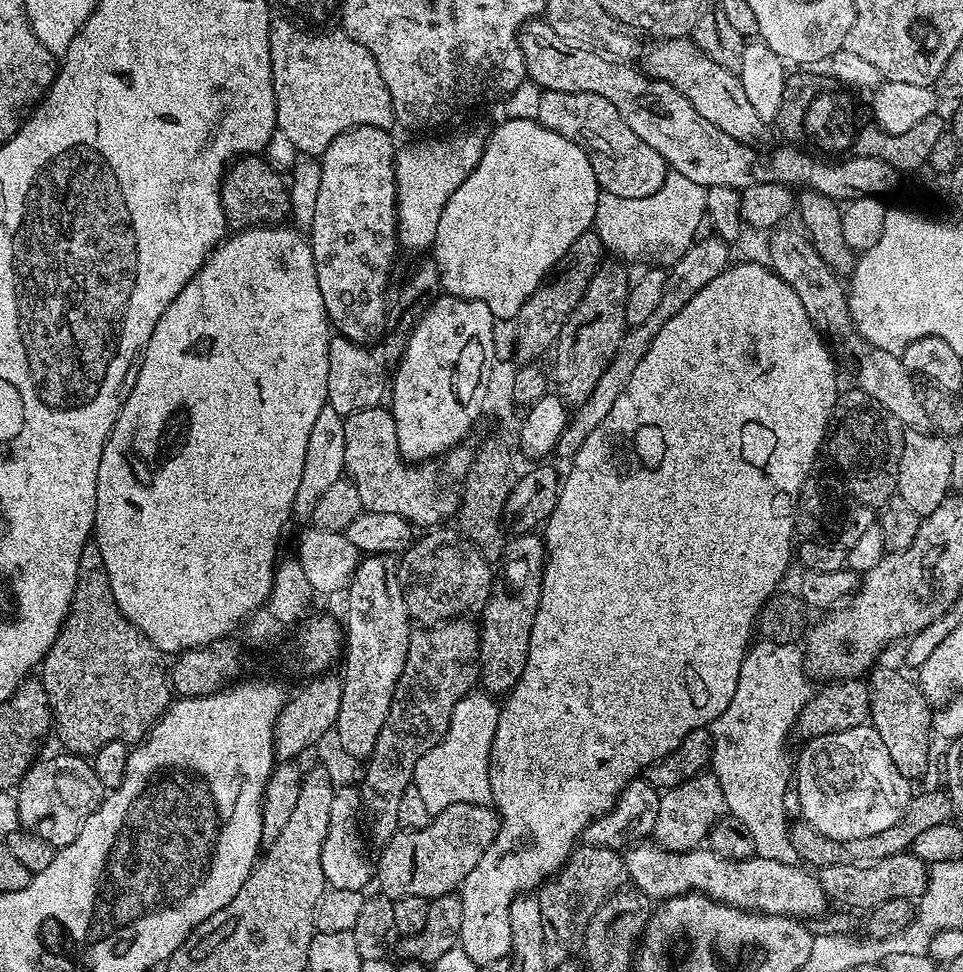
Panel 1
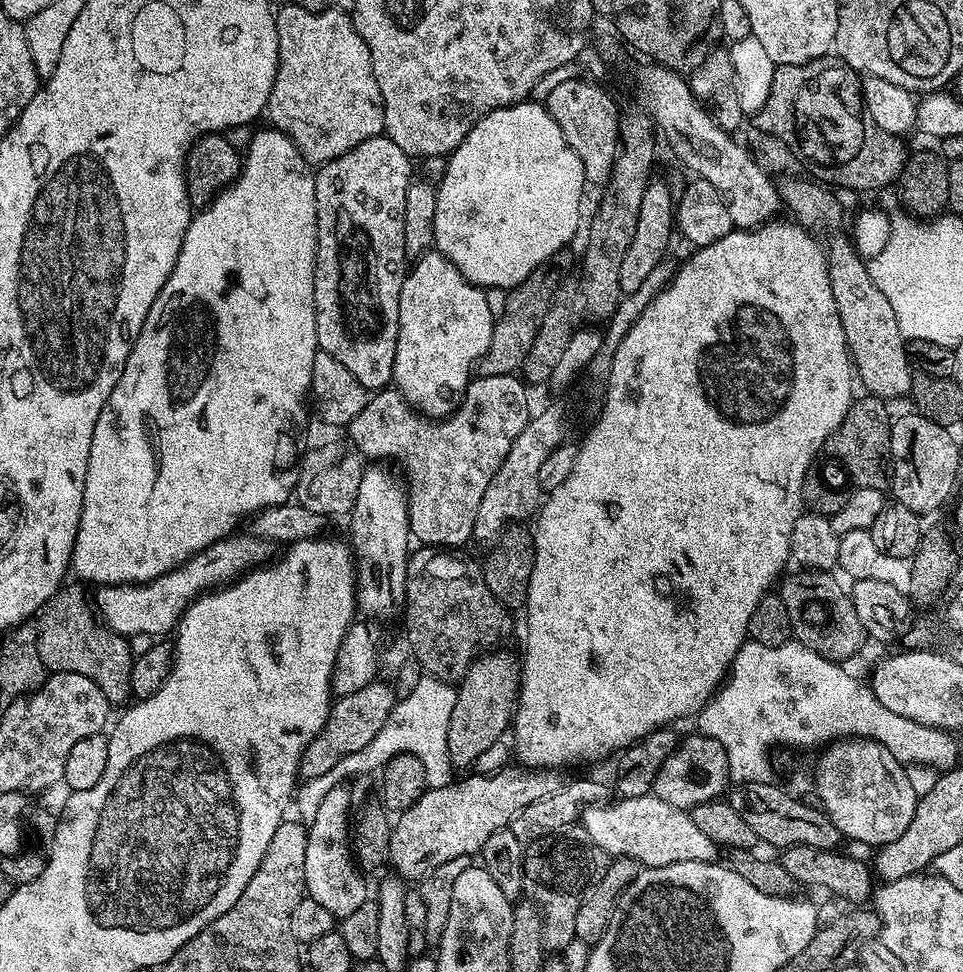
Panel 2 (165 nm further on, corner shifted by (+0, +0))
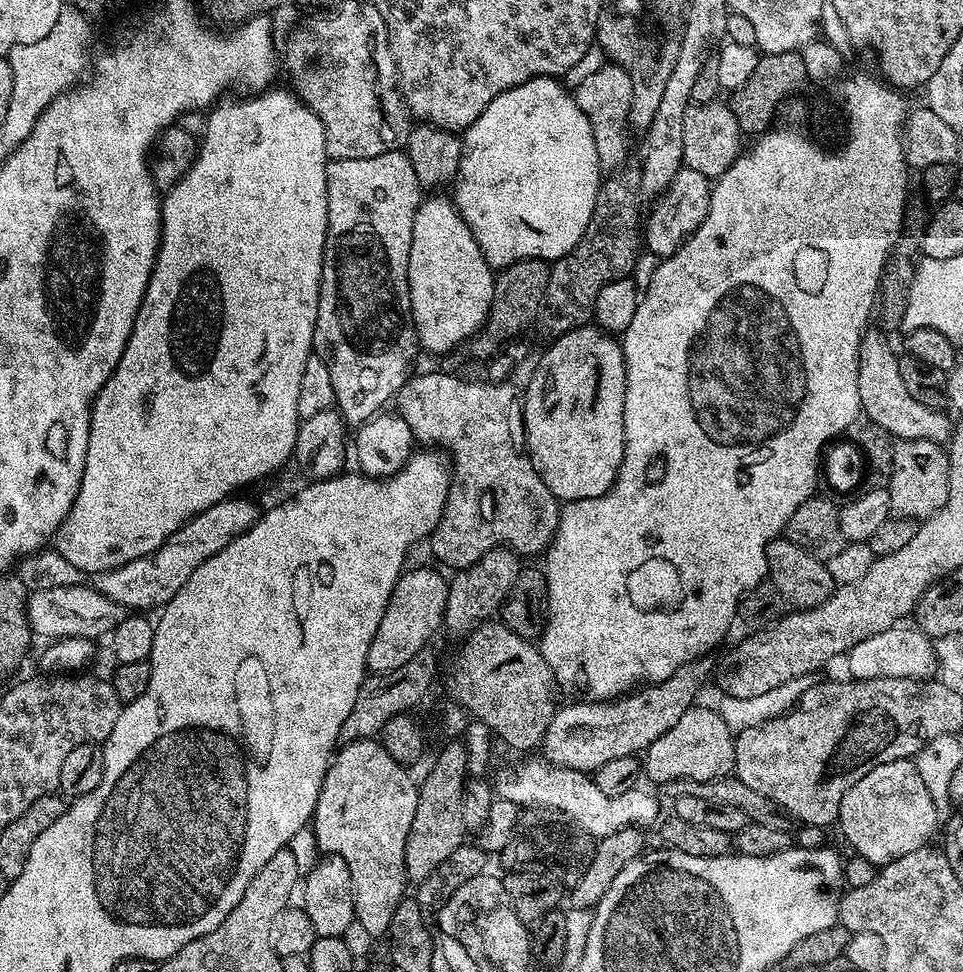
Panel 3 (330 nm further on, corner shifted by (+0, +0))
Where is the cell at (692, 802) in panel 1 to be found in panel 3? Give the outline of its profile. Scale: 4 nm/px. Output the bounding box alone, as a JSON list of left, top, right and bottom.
[642,706,736,786]

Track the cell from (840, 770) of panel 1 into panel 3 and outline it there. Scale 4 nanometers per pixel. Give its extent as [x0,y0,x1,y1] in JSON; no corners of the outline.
[838,759,938,866]

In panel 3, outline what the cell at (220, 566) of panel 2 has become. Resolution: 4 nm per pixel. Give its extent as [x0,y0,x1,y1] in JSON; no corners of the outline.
[25,584,126,640]

